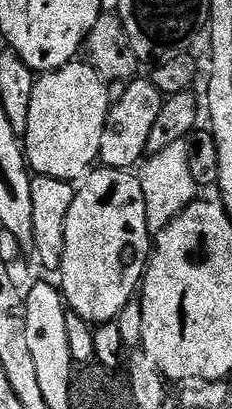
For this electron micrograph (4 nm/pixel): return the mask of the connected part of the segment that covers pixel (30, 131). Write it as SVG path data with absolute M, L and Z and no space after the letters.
M74 61L57 71L42 74L31 93L31 113L27 116L27 129L23 136L25 157L33 175L46 175L56 179L81 181L90 174L91 168L101 158L103 129L109 116L110 101L107 83L88 62Z

